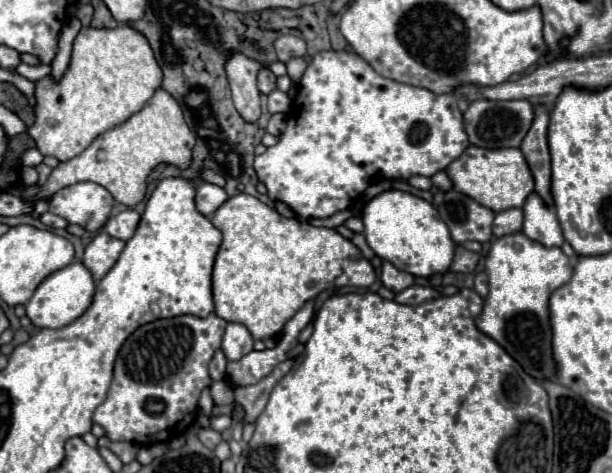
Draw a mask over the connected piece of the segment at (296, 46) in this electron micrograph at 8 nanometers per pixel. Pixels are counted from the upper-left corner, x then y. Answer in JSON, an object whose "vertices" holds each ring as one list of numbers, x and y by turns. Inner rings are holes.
{"vertices":[[284,34,276,38,274,46,280,62,288,62,290,58,296,58,296,56,306,56,306,42,292,34]]}

